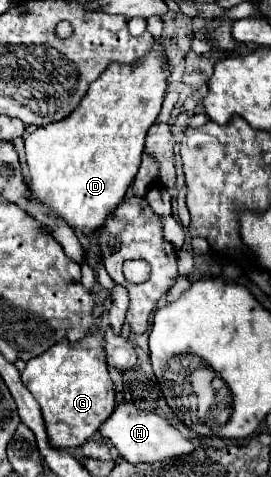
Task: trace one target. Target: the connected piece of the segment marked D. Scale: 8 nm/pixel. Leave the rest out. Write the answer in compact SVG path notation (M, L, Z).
M156 41L154 49L150 49L148 55L140 61L128 65L112 63L88 87L80 105L64 121L38 127L26 137L26 159L30 169L28 185L32 195L50 209L54 209L72 229L82 235L88 231L96 231L106 221L106 217L112 215L138 173L146 133L154 125L166 95L166 79L170 77L170 67L166 61L168 59L164 43Z

